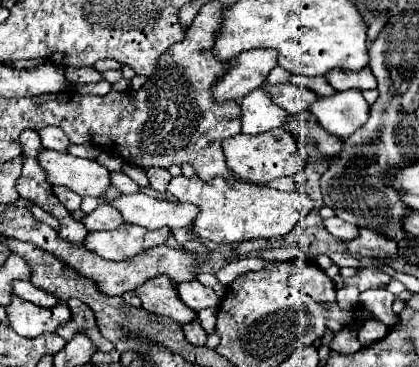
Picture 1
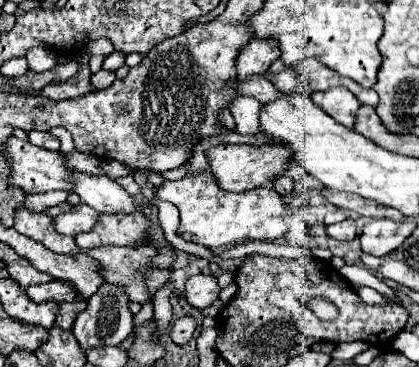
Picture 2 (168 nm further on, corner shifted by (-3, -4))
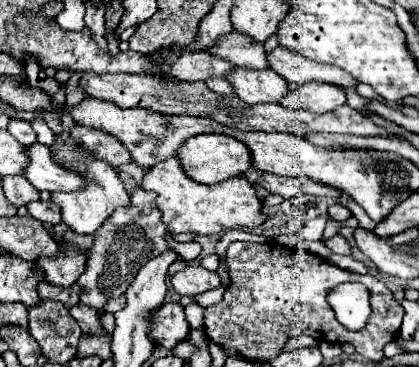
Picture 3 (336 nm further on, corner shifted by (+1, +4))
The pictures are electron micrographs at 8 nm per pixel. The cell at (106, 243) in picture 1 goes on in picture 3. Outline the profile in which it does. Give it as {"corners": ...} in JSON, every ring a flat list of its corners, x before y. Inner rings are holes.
{"corners":[[62,114,64,134,60,138,56,138,56,144,52,146,52,150,54,150,54,158,60,164,64,164,66,168,78,170,80,174,86,176,86,188,82,192,54,192,52,200,62,208,62,222,70,230,74,230,76,234,94,234,104,224,104,220,108,220,108,216,112,216,112,212,116,210,116,206,128,206,130,196,124,190,124,184,122,184,118,172,110,164,92,158,92,154,88,150,84,150,82,146,78,146,68,136,68,126,72,122,74,120,70,118,70,114]]}

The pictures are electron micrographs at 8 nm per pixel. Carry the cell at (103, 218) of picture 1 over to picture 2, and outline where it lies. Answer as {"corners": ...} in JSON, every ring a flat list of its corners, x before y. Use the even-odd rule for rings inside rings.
{"corners":[[84,204,72,206,70,212,62,212,54,218,54,228,60,234,76,234,76,232,88,232,92,224,96,224,98,212,94,208,88,208]]}

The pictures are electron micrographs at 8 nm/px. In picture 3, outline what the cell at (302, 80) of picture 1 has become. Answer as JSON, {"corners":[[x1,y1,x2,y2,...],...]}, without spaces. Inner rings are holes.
{"corners":[[230,32,228,36,220,38,220,44,216,44,210,54,226,58,234,66,248,68,248,70,264,70,268,68,264,46,258,42,252,42,248,36,242,36,238,32]]}

